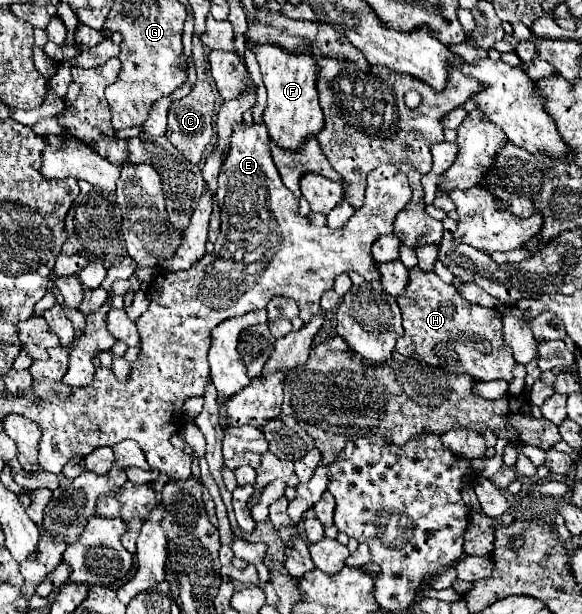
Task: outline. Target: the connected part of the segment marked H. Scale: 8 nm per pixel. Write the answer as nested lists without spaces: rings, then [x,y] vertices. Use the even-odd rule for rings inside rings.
[[[410,270],[410,282],[404,294],[398,296],[402,310],[404,336],[396,342],[396,352],[440,366],[454,374],[470,374],[478,380],[512,380],[512,368],[516,366],[512,350],[502,337],[502,314],[496,308],[484,308],[468,304],[452,284],[444,284],[434,272]]]

